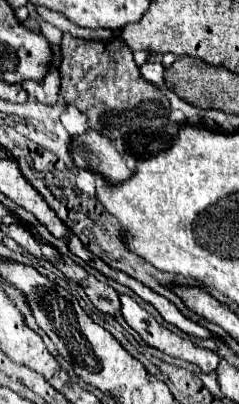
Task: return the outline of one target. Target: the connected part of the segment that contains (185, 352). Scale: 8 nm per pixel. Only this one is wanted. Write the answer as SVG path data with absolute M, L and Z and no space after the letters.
M121 295L121 315L123 319L143 337L143 341L171 357L195 363L201 367L203 373L213 373L219 365L219 355L209 349L201 349L193 345L189 339L179 337L165 329L161 323L155 321L153 315L149 315L145 309L137 305L135 299L129 295Z

